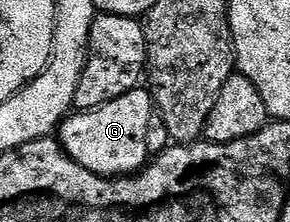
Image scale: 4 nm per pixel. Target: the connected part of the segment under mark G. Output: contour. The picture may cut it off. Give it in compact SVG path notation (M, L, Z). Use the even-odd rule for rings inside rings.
M135 89L91 111L67 115L56 135L62 150L72 157L72 161L76 161L76 165L84 165L84 169L97 175L125 177L142 170L148 162L148 117L155 109L149 90Z

